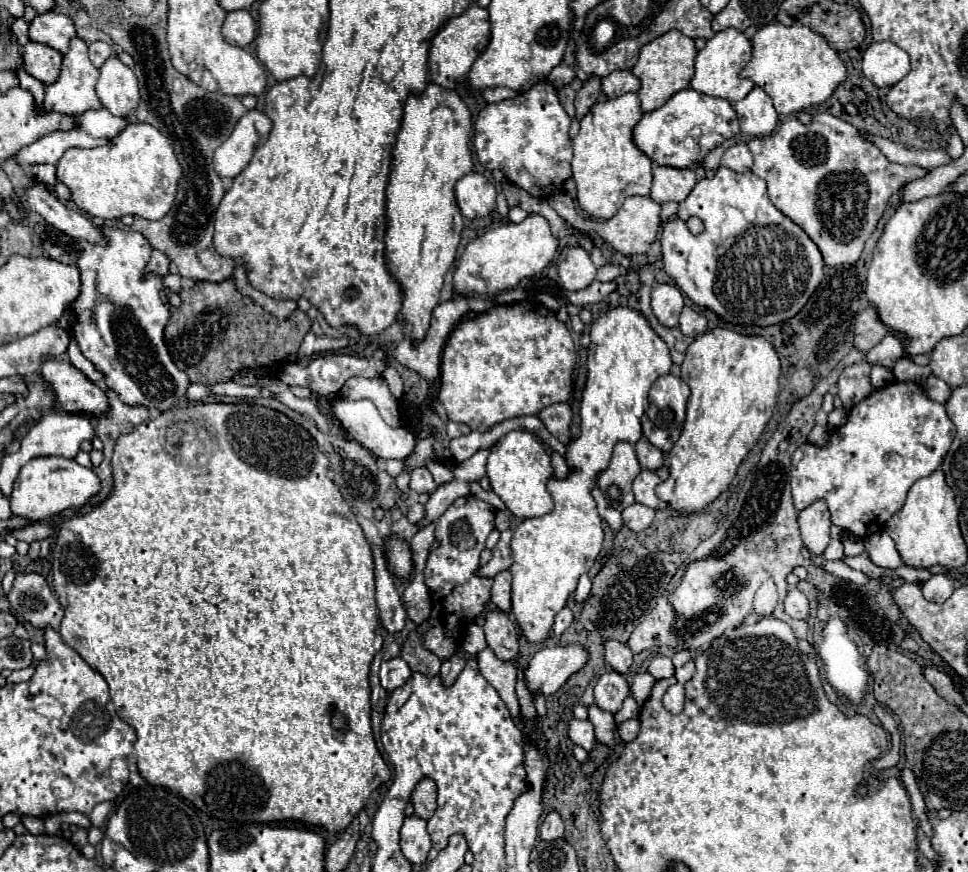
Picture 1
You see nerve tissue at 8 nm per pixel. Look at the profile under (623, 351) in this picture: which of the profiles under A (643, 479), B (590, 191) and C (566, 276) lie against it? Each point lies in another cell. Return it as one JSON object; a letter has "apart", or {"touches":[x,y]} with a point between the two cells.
{"A":"apart","B":"apart","C":"apart"}

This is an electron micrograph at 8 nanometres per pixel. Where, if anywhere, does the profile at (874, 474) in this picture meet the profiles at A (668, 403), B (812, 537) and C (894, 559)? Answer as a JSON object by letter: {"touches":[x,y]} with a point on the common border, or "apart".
{"A":"apart","B":{"touches":[826,505]},"C":{"touches":[873,533]}}

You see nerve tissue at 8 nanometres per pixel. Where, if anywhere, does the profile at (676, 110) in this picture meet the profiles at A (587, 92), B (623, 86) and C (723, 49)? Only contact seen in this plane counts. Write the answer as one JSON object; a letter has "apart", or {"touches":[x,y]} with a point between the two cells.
{"A":"apart","B":"apart","C":{"touches":[711,95]}}

